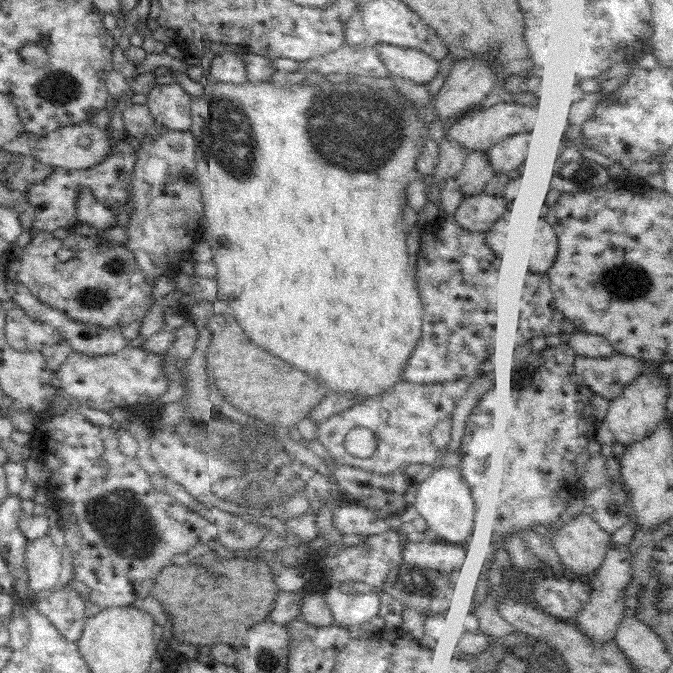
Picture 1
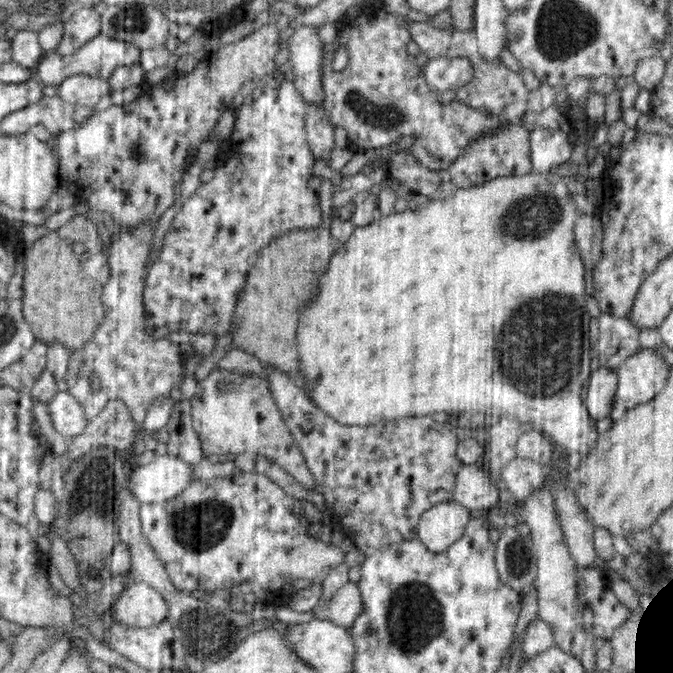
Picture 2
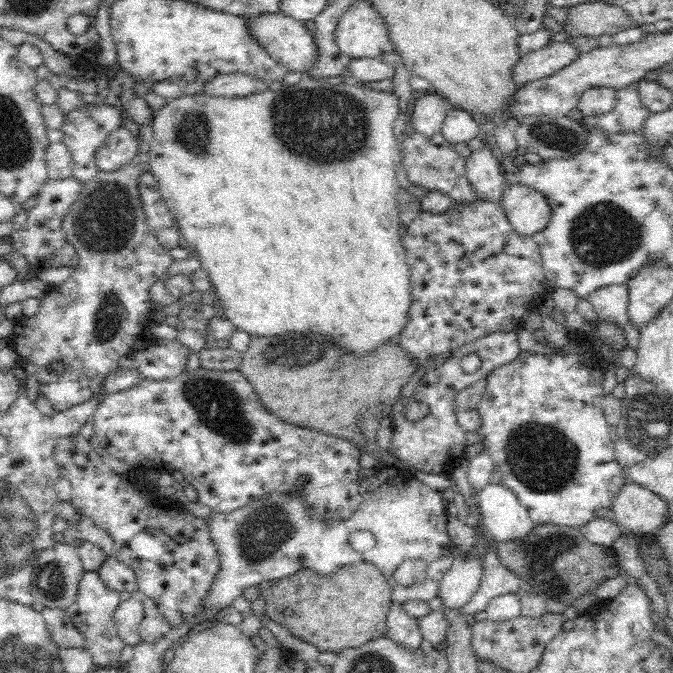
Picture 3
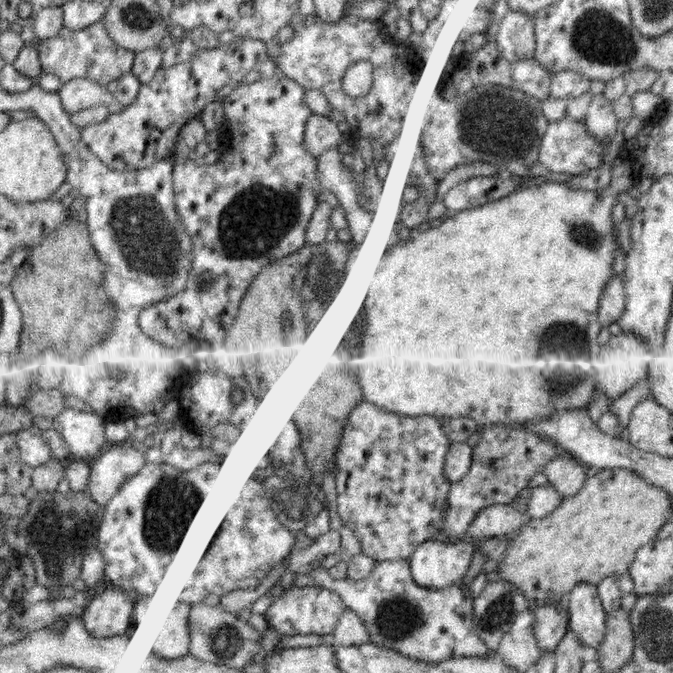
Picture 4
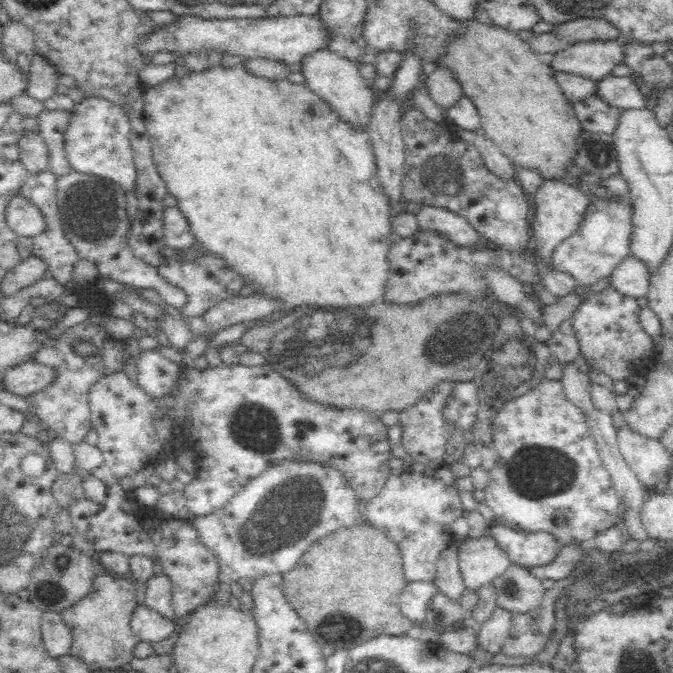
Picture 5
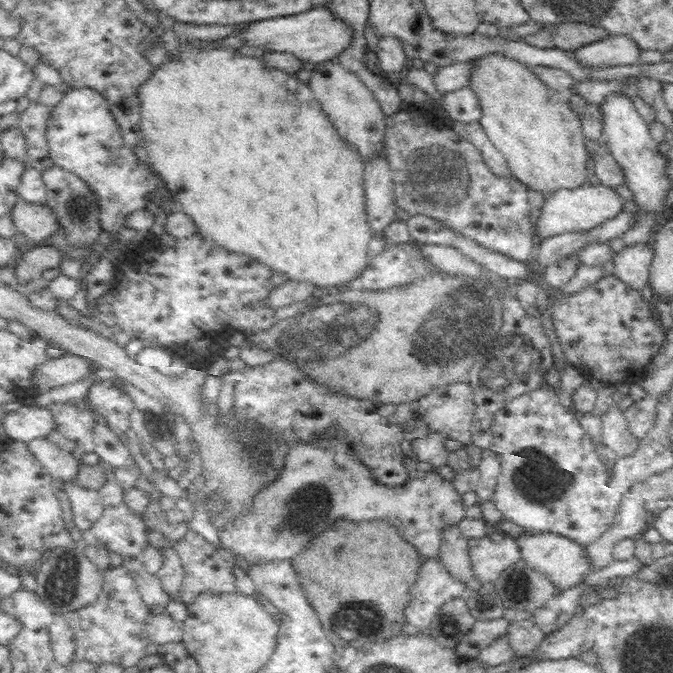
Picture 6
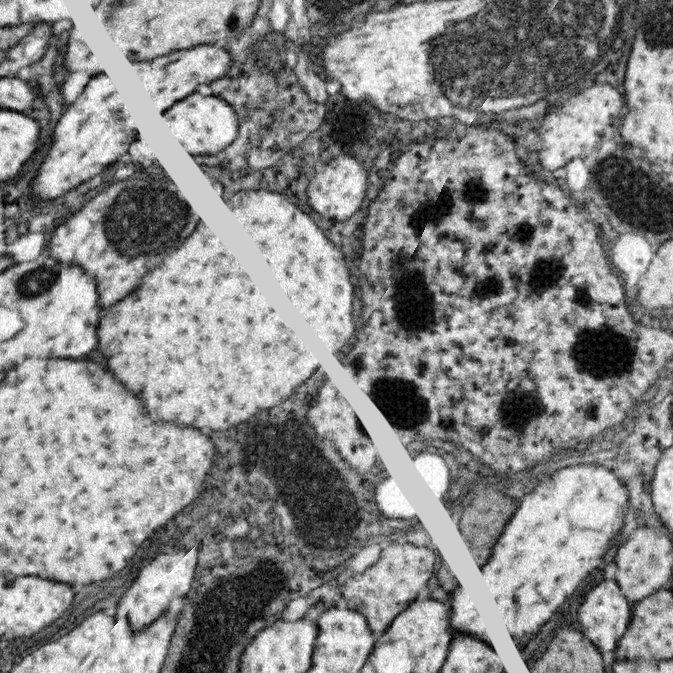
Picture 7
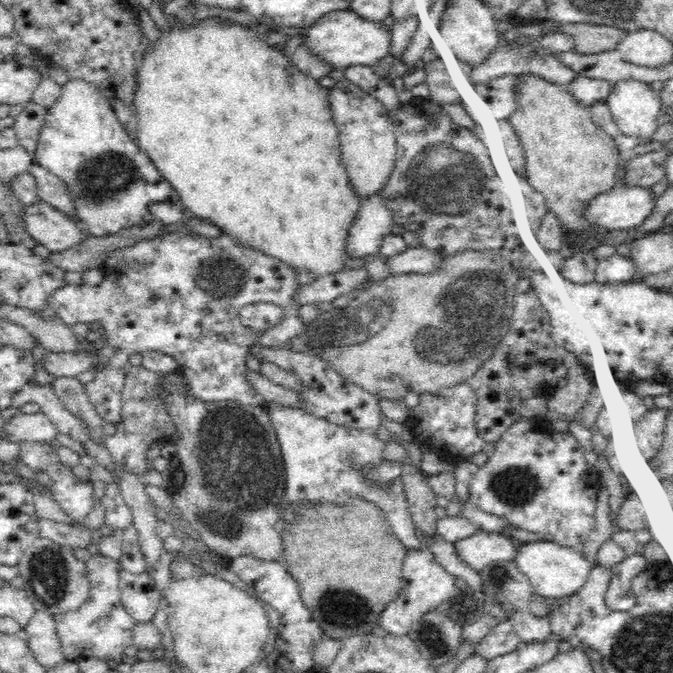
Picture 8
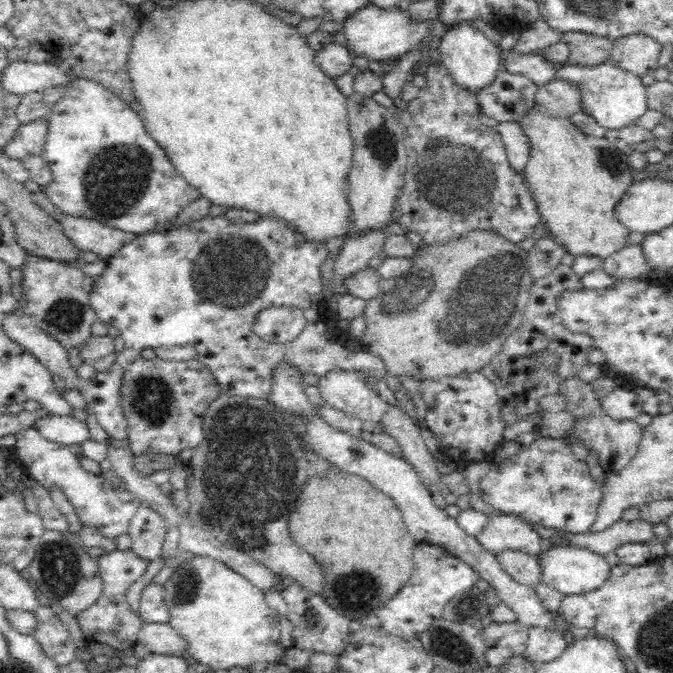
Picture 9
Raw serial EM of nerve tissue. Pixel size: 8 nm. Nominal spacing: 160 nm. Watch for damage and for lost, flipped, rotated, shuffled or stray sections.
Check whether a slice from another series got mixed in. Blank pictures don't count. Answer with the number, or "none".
7

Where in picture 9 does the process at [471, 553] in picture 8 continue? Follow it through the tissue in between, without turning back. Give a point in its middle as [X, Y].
[504, 531]

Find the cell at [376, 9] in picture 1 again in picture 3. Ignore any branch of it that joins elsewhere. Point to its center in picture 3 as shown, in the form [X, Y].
[363, 33]

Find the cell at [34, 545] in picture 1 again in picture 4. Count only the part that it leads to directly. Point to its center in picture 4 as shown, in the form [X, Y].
[79, 94]

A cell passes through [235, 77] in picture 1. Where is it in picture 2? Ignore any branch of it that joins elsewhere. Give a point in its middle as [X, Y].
[589, 234]

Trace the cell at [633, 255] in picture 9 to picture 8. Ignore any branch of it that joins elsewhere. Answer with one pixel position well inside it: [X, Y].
[616, 268]

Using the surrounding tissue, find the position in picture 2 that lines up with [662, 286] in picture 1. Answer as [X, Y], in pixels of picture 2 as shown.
[421, 649]

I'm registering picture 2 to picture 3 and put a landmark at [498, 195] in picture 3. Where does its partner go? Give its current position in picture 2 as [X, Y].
[458, 514]

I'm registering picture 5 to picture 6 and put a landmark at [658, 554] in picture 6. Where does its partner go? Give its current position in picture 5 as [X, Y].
[650, 552]

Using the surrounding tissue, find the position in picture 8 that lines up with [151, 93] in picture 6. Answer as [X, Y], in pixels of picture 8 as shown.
[151, 98]

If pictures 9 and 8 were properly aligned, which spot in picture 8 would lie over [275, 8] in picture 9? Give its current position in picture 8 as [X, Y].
[268, 11]

